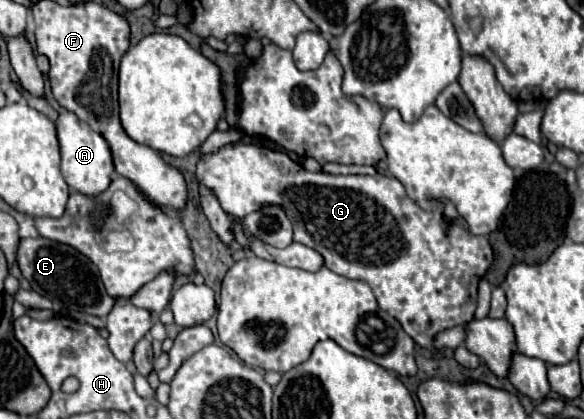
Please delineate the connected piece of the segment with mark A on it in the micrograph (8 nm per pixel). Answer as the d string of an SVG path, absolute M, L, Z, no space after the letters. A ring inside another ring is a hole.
M71 112L59 114L57 136L59 136L59 146L61 146L61 174L65 182L69 184L69 188L85 196L97 196L105 192L115 172L113 156L111 156L111 148L107 140L101 134L95 136L95 132L85 122L77 120L77 116L73 116Z

